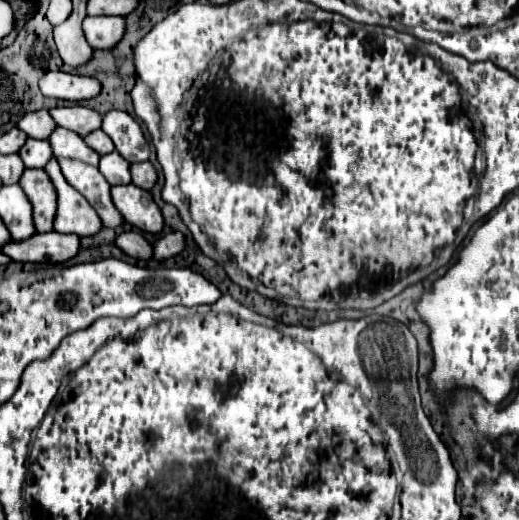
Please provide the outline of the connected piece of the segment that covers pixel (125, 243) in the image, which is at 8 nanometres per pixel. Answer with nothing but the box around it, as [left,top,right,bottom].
[113,232,151,260]

